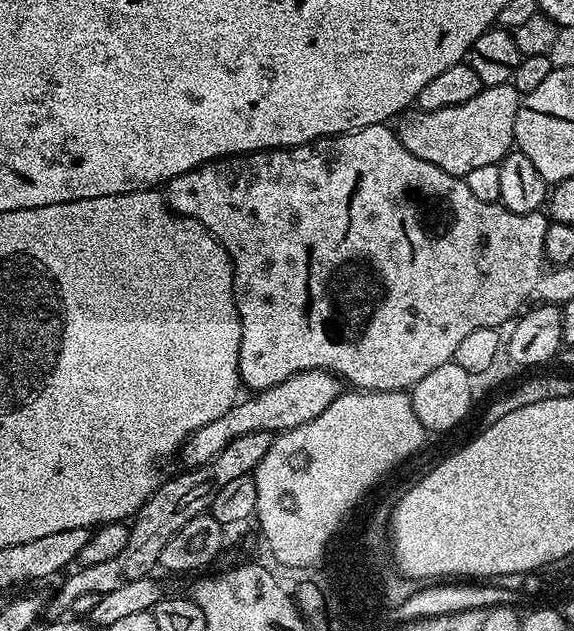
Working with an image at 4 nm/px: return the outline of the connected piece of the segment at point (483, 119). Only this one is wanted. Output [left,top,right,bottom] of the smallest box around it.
[396,84,520,178]

